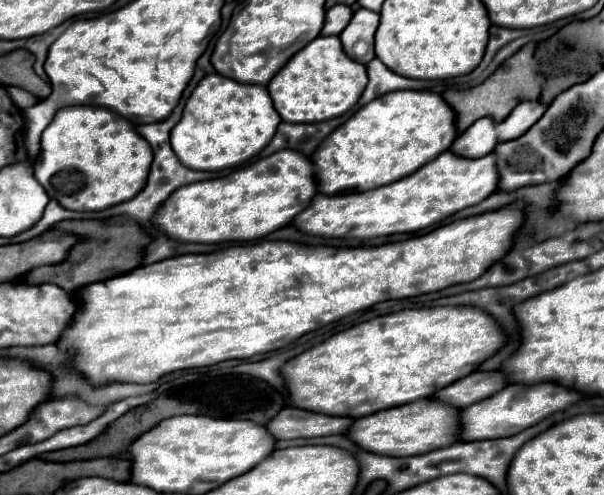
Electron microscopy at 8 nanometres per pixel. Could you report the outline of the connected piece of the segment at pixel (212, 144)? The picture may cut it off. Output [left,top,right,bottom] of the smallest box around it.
[171,73,281,171]

